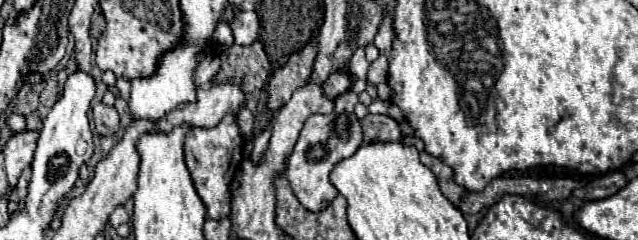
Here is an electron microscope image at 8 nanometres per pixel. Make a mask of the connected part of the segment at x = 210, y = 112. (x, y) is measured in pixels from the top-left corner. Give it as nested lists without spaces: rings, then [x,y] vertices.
[[[236,81],[210,85],[198,89],[198,101],[194,105],[180,105],[172,115],[168,115],[168,123],[164,127],[172,127],[172,123],[188,123],[190,127],[216,127],[220,119],[228,111],[238,111],[246,101],[246,95],[238,89]]]

